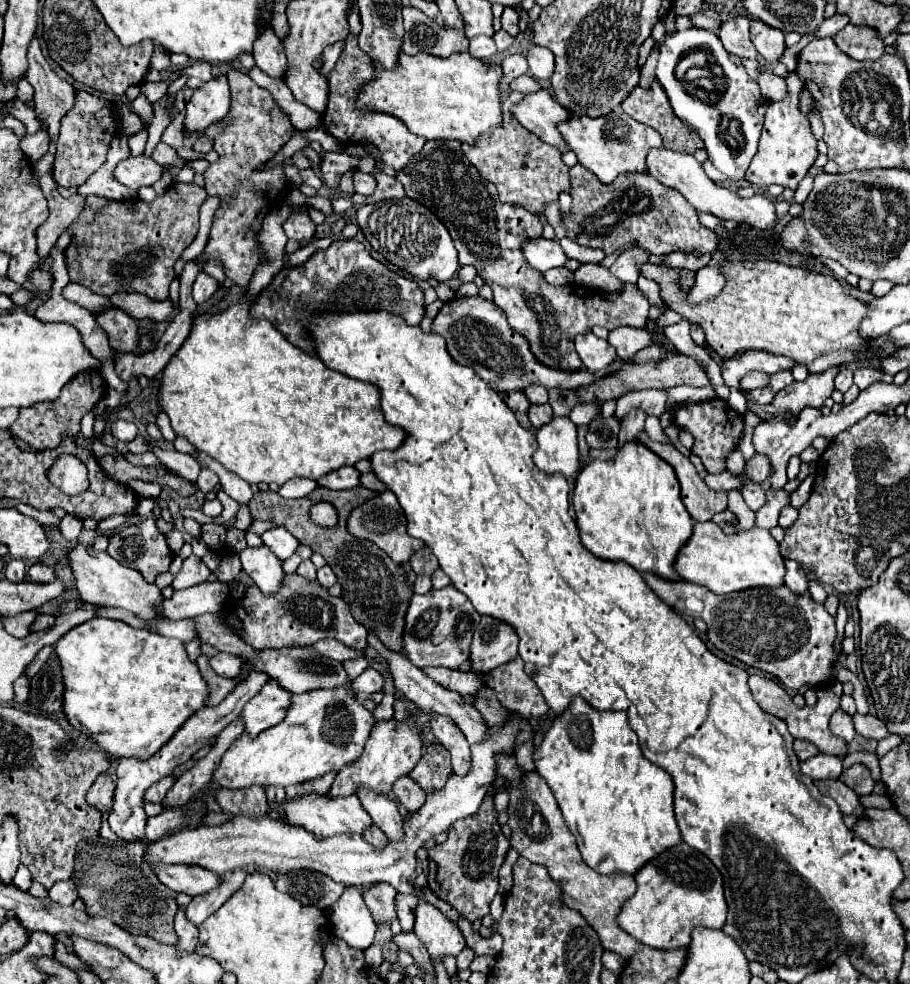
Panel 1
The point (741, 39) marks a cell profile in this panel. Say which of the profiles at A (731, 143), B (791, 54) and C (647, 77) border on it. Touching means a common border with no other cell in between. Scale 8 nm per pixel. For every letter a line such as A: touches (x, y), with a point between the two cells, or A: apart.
A: touches (722, 43)
B: apart
C: apart

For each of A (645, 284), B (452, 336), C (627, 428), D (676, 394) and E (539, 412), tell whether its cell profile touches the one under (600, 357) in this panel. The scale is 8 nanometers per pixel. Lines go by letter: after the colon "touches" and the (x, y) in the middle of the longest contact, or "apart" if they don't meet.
A: apart
B: touches (593, 372)
C: apart
D: apart
E: apart

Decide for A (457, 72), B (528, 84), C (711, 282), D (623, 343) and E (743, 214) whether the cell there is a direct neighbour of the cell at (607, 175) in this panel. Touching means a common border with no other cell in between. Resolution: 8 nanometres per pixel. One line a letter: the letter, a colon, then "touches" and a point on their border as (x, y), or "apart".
A: apart
B: apart
C: apart
D: apart
E: touches (648, 153)

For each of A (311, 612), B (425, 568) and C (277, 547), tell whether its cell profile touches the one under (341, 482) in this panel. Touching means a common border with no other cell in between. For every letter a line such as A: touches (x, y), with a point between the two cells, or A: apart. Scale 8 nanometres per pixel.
A: apart
B: apart
C: apart

